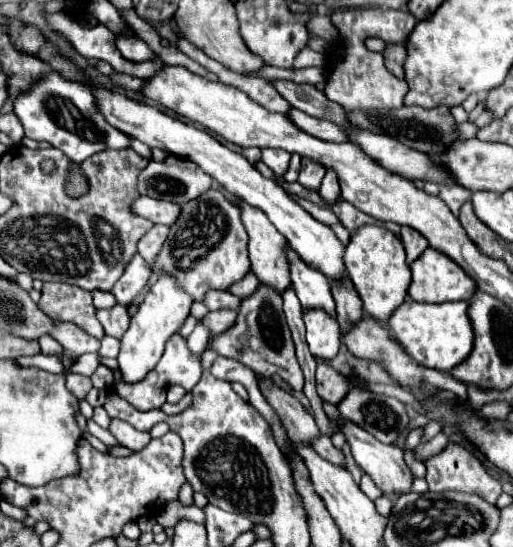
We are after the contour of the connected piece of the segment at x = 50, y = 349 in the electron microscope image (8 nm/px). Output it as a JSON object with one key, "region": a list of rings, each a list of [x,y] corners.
{"region":[[[43,335],[39,339],[39,345],[41,345],[41,353],[45,353],[45,355],[57,355],[59,359],[63,359],[63,347],[61,347],[61,343],[57,343],[51,335]]]}

